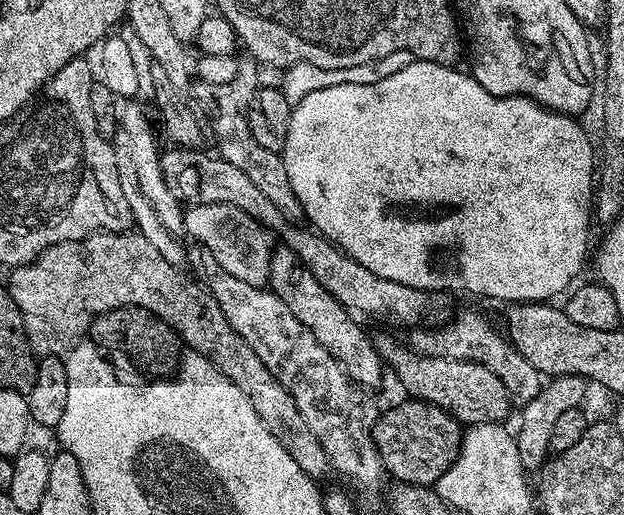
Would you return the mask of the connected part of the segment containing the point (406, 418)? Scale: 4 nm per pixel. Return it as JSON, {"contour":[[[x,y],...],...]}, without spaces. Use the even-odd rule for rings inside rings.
{"contour":[[[405,398],[402,404],[397,404],[394,408],[389,408],[380,413],[377,417],[377,425],[373,428],[373,441],[379,450],[381,464],[385,467],[386,473],[390,477],[394,476],[401,484],[419,484],[422,486],[436,485],[443,474],[455,462],[455,458],[461,449],[461,438],[463,435],[463,425],[461,421],[455,419],[447,410],[443,410],[434,404],[428,404],[422,400]]]}

